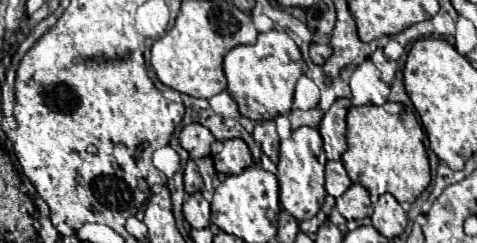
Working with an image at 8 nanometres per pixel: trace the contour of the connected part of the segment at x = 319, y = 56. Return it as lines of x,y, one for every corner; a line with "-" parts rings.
316,42
310,44
310,58
314,64
322,66
330,58
330,54
332,54
332,48
328,44
316,44

